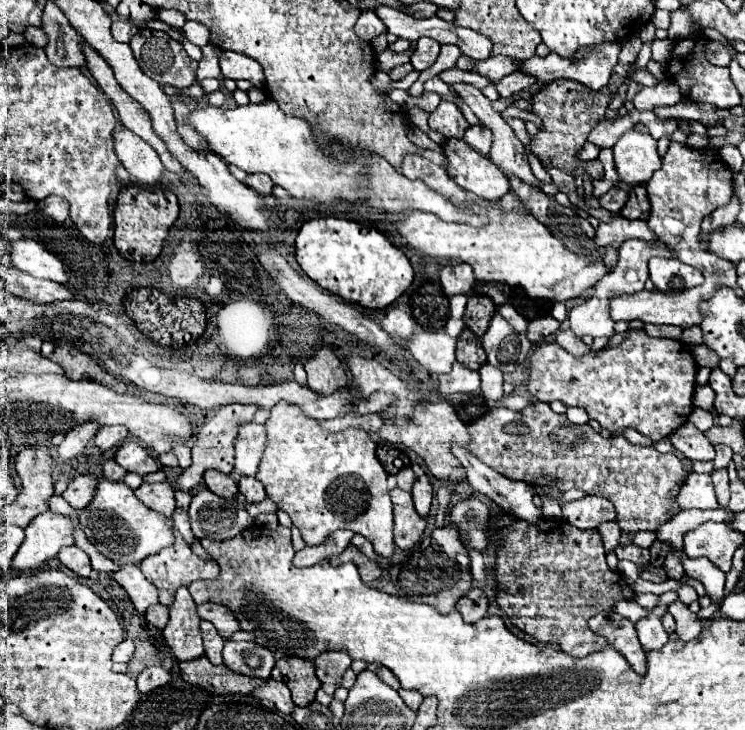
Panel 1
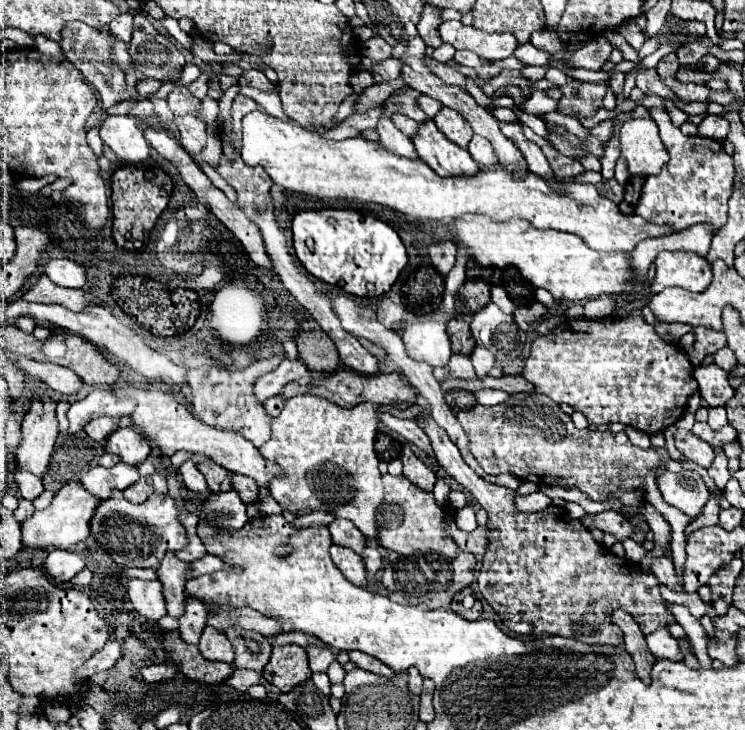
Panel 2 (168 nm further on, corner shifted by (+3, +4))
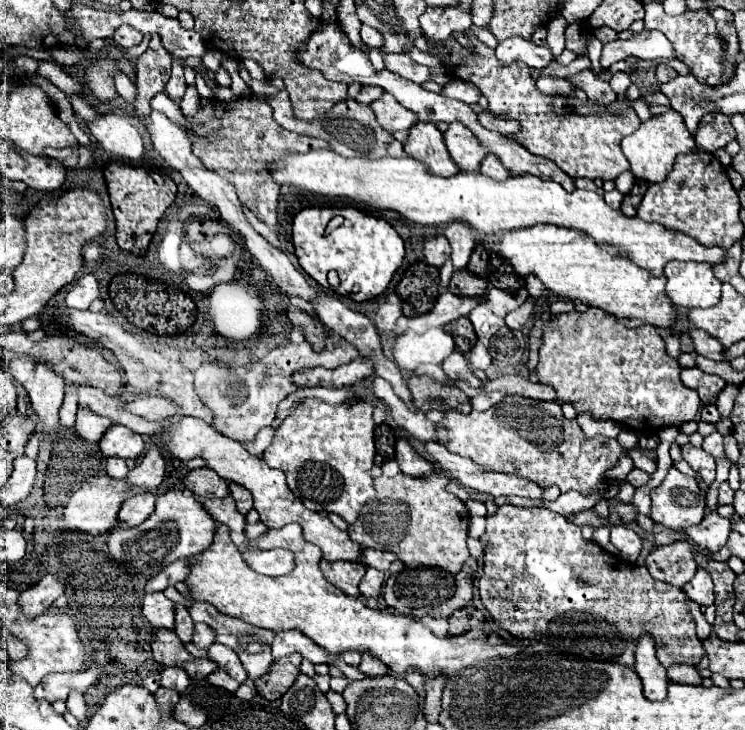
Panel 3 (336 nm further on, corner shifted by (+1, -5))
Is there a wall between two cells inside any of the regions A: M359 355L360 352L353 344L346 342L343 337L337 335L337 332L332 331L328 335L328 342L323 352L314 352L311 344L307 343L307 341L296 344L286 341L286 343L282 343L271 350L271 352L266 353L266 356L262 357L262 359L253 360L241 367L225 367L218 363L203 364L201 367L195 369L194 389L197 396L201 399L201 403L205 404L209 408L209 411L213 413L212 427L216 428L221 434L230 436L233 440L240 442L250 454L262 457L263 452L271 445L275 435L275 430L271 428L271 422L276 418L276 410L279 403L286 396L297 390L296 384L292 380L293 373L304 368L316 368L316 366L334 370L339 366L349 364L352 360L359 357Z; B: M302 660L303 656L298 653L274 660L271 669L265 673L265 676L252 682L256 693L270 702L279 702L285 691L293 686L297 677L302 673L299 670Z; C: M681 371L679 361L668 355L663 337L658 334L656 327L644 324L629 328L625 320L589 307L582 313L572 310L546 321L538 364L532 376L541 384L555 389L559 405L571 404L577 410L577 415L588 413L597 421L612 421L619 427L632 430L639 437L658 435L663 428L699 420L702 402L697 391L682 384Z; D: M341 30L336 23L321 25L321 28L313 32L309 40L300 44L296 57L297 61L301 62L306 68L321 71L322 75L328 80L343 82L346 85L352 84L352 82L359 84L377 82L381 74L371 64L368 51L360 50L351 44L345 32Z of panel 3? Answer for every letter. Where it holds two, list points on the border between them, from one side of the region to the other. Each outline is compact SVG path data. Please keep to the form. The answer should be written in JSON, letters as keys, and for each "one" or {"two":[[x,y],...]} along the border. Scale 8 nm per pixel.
{"A":{"two":[[270,426],[264,427],[253,440],[244,445]]},"B":"one","C":"one","D":"one"}

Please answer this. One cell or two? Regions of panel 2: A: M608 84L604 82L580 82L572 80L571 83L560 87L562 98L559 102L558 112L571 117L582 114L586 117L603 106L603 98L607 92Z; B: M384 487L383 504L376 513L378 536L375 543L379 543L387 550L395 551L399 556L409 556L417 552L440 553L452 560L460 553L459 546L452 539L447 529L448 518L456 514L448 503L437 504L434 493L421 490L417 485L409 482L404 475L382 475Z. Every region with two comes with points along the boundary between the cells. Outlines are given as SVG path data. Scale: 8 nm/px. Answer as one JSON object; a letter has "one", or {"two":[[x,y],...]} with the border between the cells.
{"A":"one","B":"one"}

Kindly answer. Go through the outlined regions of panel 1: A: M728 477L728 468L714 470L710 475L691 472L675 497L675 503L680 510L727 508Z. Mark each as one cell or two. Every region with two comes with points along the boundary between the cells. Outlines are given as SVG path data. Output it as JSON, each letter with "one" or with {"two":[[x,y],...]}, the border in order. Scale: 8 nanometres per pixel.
{"A":{"two":[[711,474],[711,483],[714,487],[719,507]]}}

